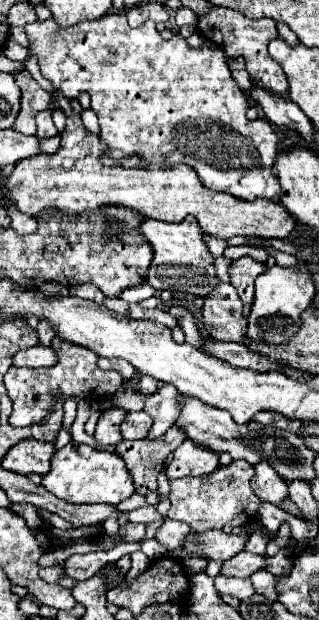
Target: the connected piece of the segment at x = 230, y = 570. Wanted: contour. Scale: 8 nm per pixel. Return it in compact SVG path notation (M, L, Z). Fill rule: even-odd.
M241 552L231 560L223 562L223 576L237 576L237 578L249 578L251 574L265 570L267 568L267 558L265 556L255 556Z

